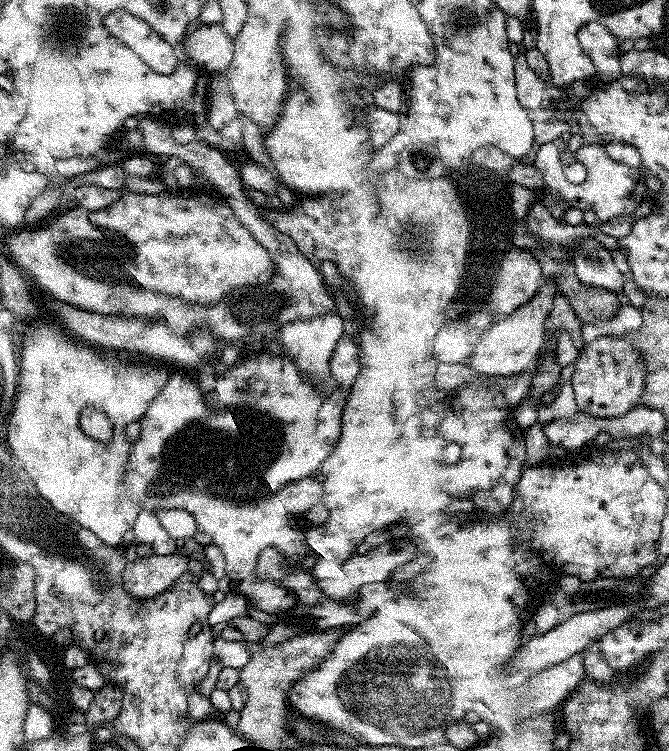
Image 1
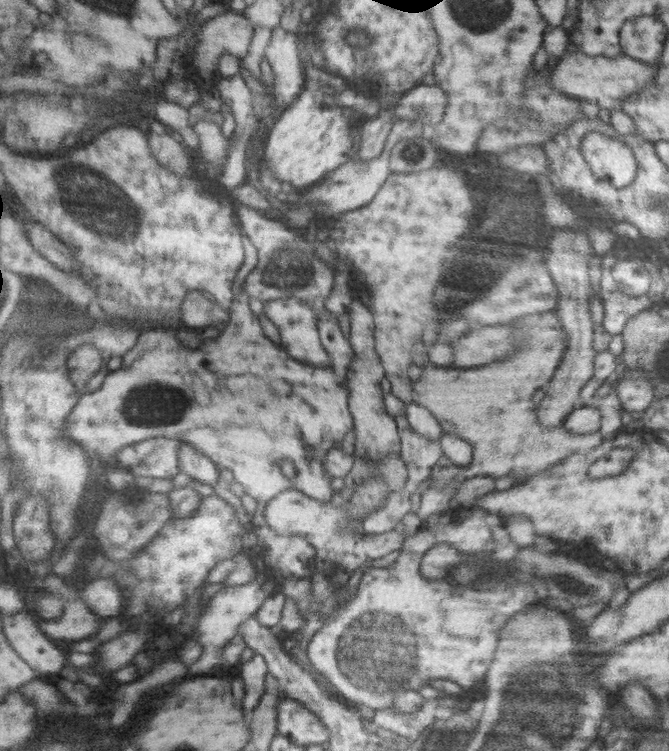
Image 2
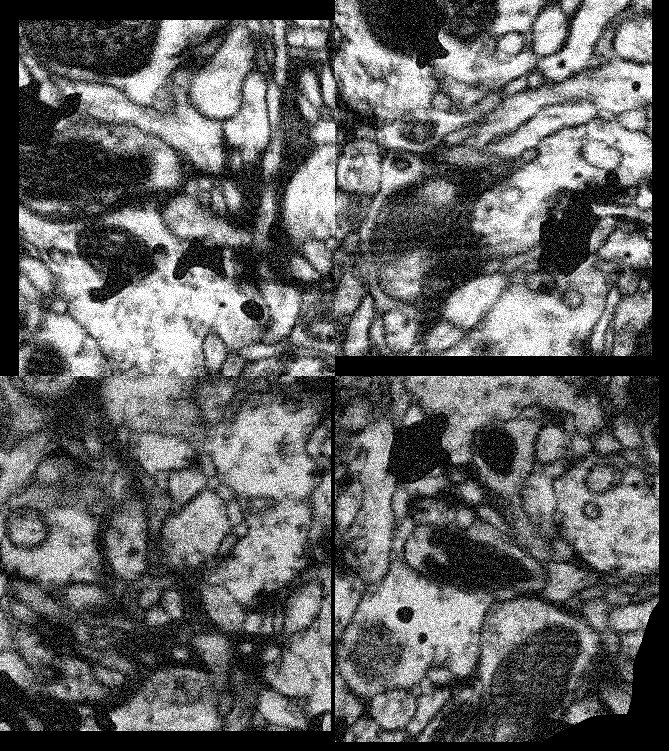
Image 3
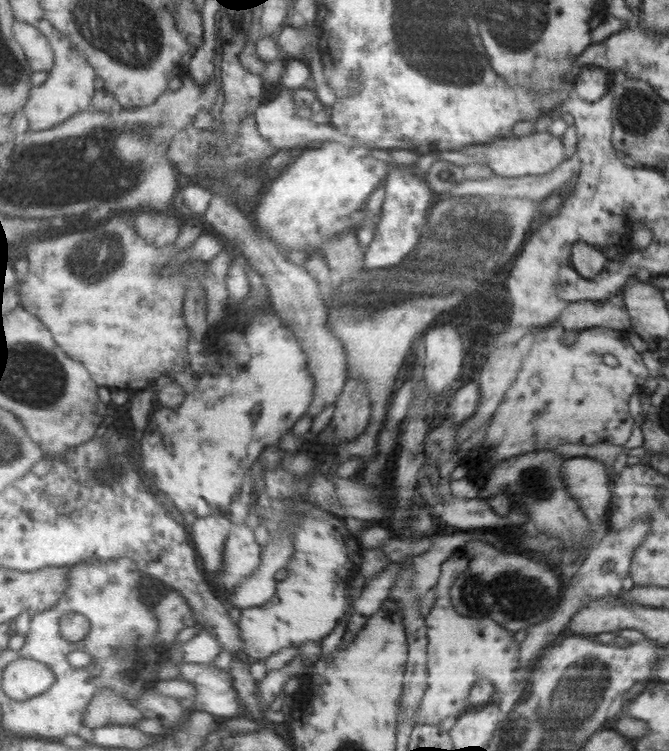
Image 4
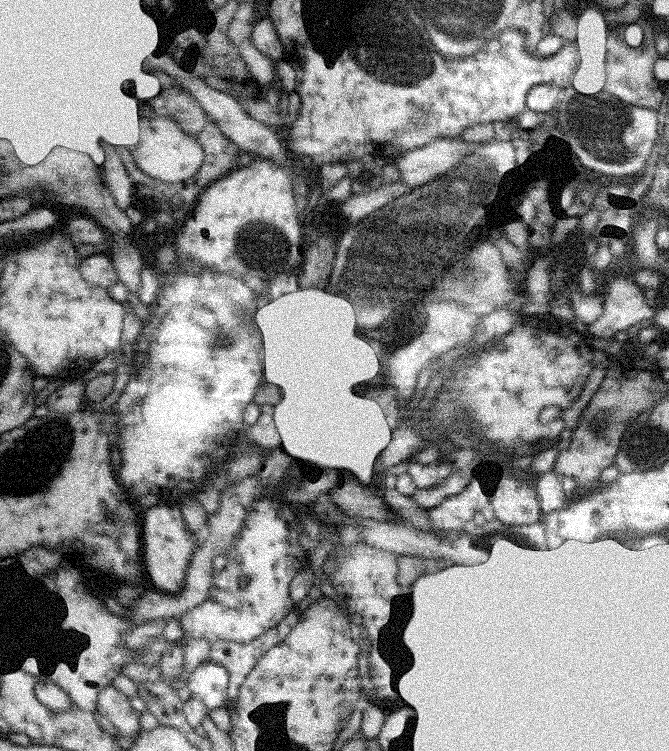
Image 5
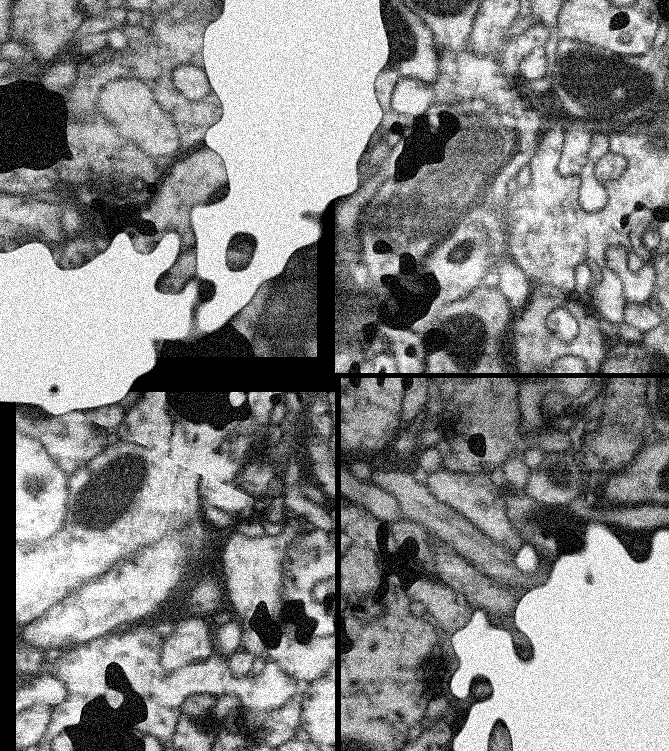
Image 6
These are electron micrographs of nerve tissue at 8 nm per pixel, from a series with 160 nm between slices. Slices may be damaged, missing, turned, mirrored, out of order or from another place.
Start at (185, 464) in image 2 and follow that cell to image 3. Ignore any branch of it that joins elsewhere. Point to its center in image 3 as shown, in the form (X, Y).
(185, 485)

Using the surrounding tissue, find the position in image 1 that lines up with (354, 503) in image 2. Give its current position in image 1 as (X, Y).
(334, 523)

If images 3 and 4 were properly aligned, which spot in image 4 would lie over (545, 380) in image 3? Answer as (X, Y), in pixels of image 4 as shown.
(579, 414)

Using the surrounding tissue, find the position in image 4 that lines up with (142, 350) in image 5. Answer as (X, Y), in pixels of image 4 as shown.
(196, 361)

